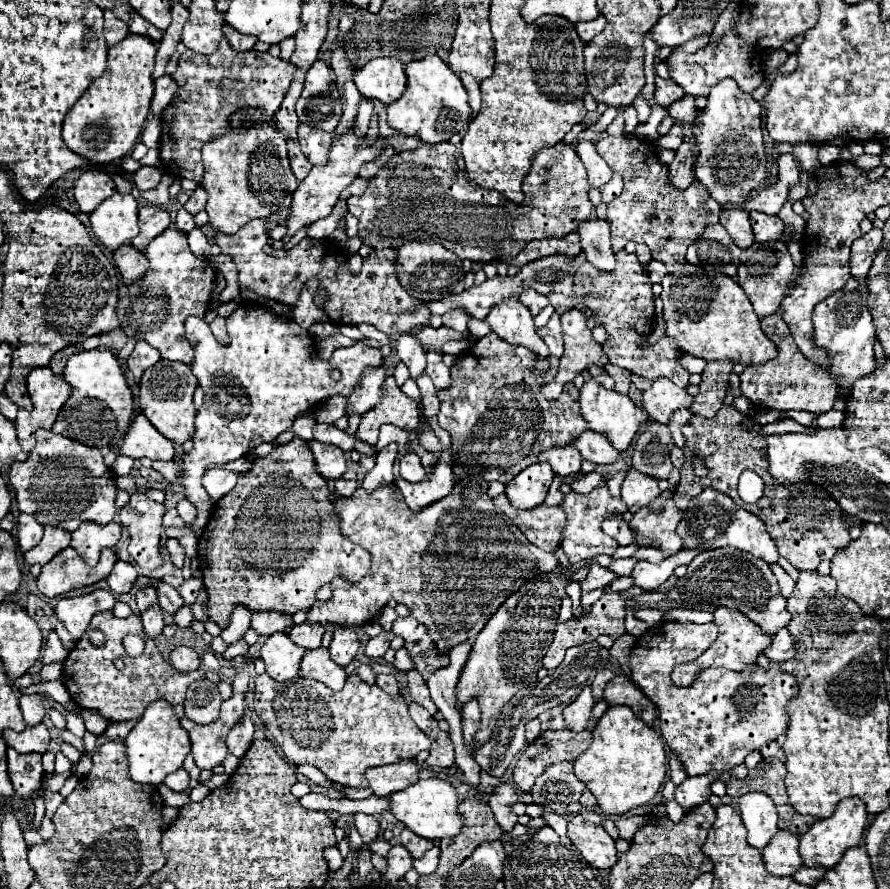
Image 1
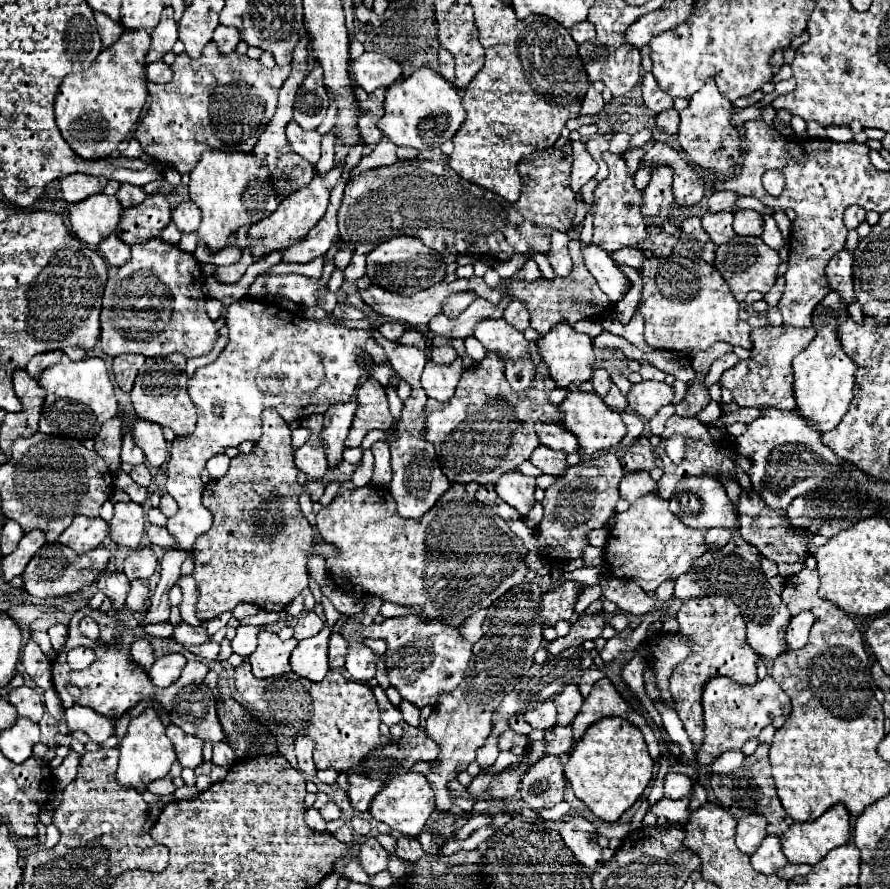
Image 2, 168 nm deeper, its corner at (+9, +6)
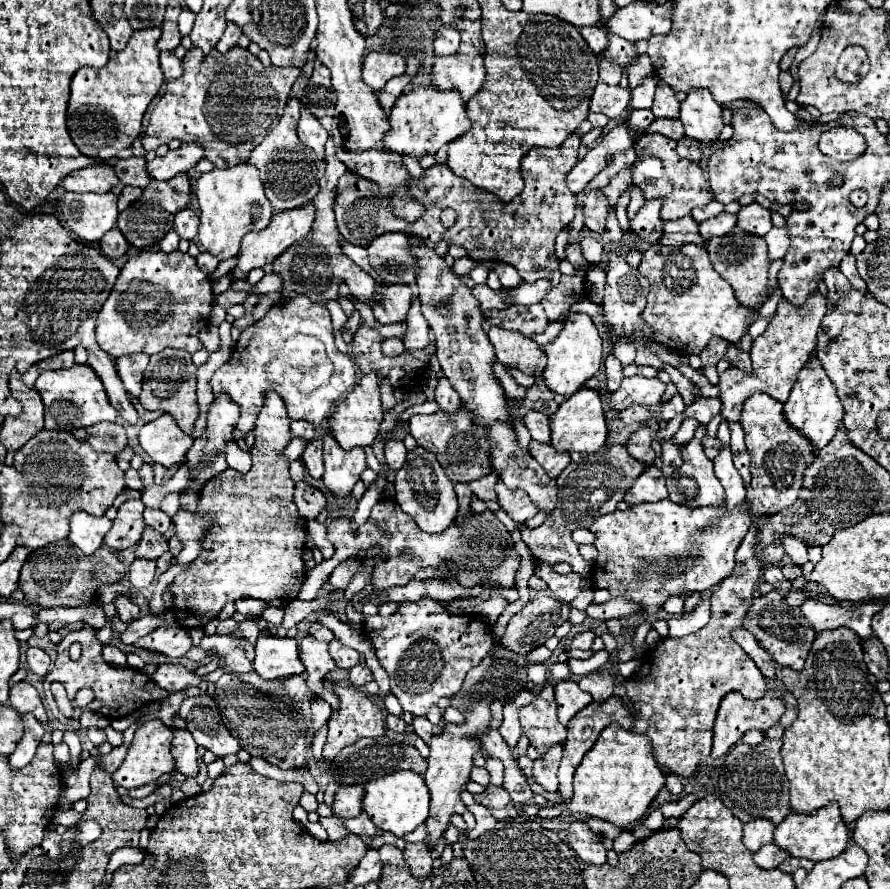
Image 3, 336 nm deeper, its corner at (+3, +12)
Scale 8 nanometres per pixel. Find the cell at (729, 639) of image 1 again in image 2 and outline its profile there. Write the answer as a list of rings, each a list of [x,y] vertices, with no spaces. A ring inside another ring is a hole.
[[[701,597],[701,599],[689,599],[681,605],[677,613],[679,631],[681,637],[687,637],[691,641],[691,653],[685,657],[683,663],[679,663],[671,677],[669,677],[669,691],[671,699],[675,703],[675,711],[693,743],[693,751],[697,753],[703,743],[703,707],[701,707],[701,695],[703,687],[713,677],[729,677],[731,681],[739,685],[755,685],[757,683],[757,653],[747,643],[745,637],[745,621],[737,609],[737,605],[729,597]]]

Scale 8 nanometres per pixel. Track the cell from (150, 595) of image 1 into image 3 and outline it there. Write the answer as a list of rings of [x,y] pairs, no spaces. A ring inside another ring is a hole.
[[[145,529],[143,531],[143,537],[139,541],[139,545],[135,547],[135,559],[151,559],[151,561],[157,561],[163,553],[167,553],[169,547],[167,547],[167,539],[153,531],[153,529]]]

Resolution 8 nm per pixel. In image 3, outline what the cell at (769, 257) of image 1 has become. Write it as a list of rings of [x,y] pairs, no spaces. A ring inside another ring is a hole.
[[[729,233],[723,237],[713,237],[707,243],[709,259],[715,267],[715,271],[727,279],[735,291],[735,297],[745,307],[759,307],[767,299],[767,287],[769,287],[769,255],[767,255],[767,243],[763,237],[755,237],[751,233]]]

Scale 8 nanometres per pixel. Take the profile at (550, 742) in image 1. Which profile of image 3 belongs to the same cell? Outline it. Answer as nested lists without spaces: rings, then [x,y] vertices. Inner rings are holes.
[[[487,785],[483,793],[475,795],[475,801],[477,801],[477,803],[481,803],[481,805],[485,805],[485,807],[501,809],[501,807],[505,807],[505,805],[511,801],[511,797],[509,797],[509,793],[507,793],[503,787]]]

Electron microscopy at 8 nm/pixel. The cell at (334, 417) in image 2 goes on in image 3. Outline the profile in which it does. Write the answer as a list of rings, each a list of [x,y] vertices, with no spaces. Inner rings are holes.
[[[325,431],[323,433],[323,455],[325,455],[325,475],[323,475],[325,487],[337,497],[349,495],[361,471],[367,469],[363,449],[355,447],[347,451],[339,447],[339,443],[329,431]]]

